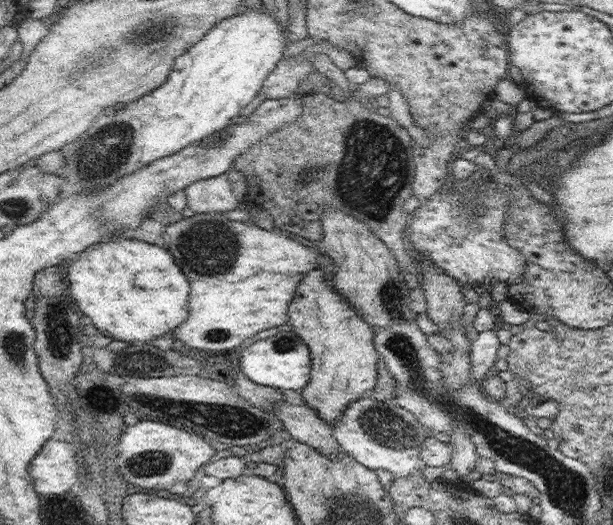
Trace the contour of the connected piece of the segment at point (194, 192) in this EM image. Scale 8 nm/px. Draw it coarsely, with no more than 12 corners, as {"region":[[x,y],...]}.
{"region":[[228,172],[184,190],[194,213],[231,211],[240,203]]}

